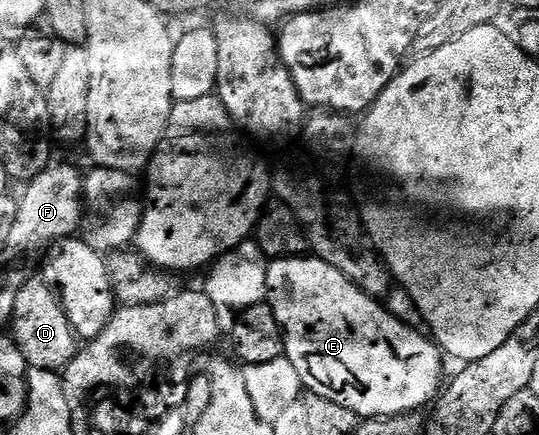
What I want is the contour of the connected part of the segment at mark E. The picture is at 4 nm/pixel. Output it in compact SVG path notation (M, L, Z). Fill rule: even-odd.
M305 255L303 257L278 257L267 262L266 287L268 294L266 303L274 311L274 319L278 319L281 329L284 331L284 356L294 365L298 371L303 388L310 393L322 395L322 399L330 399L330 403L342 403L350 407L357 417L361 419L387 419L389 417L402 417L406 413L416 413L420 411L427 401L435 402L441 392L444 381L444 361L445 354L431 336L425 335L421 330L412 329L406 323L398 320L394 314L377 298L369 297L363 289L346 276L342 271L338 271L329 262L324 262L318 256Z

